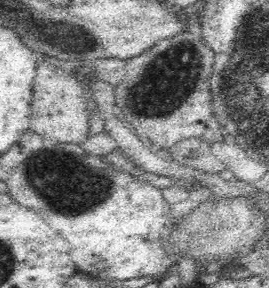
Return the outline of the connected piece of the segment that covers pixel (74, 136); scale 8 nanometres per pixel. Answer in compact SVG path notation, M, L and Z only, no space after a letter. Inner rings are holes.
M40 62L36 66L32 94L29 110L30 131L40 135L43 140L56 143L81 144L90 138L87 99L81 82L74 75L70 76L55 65Z

